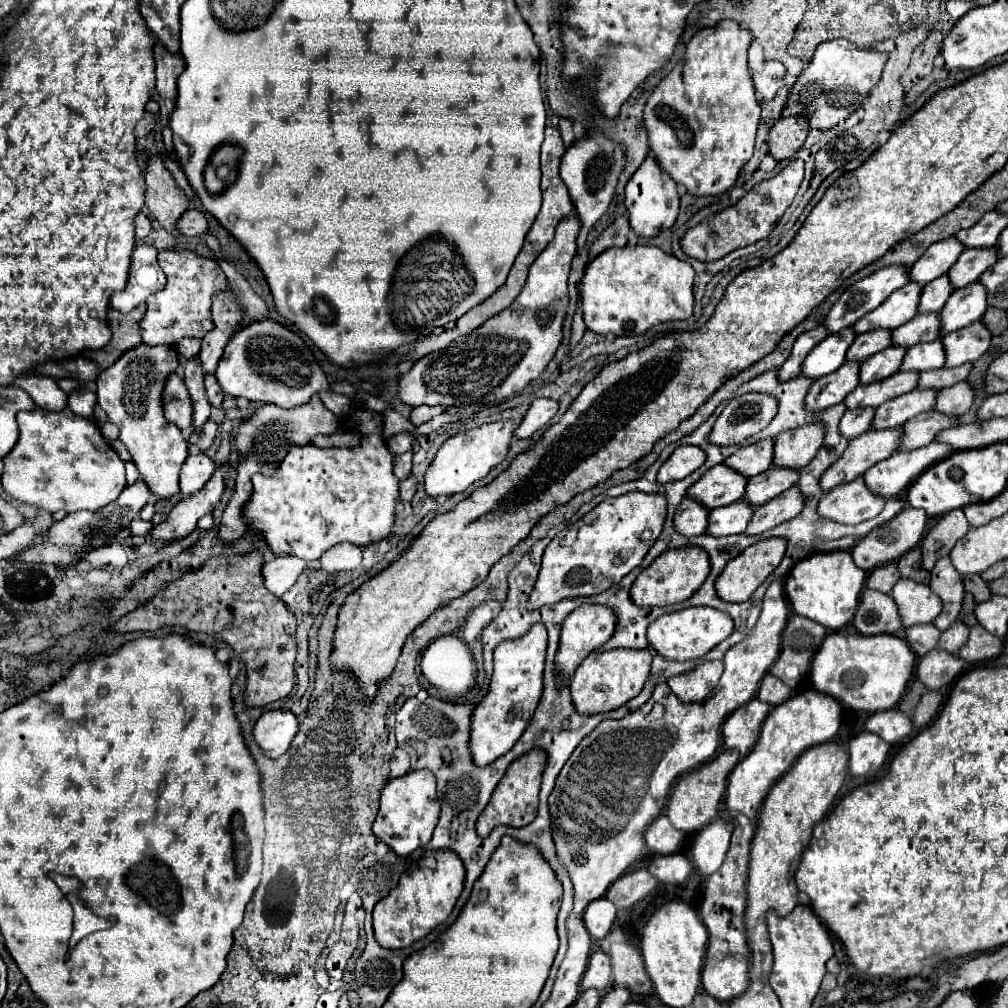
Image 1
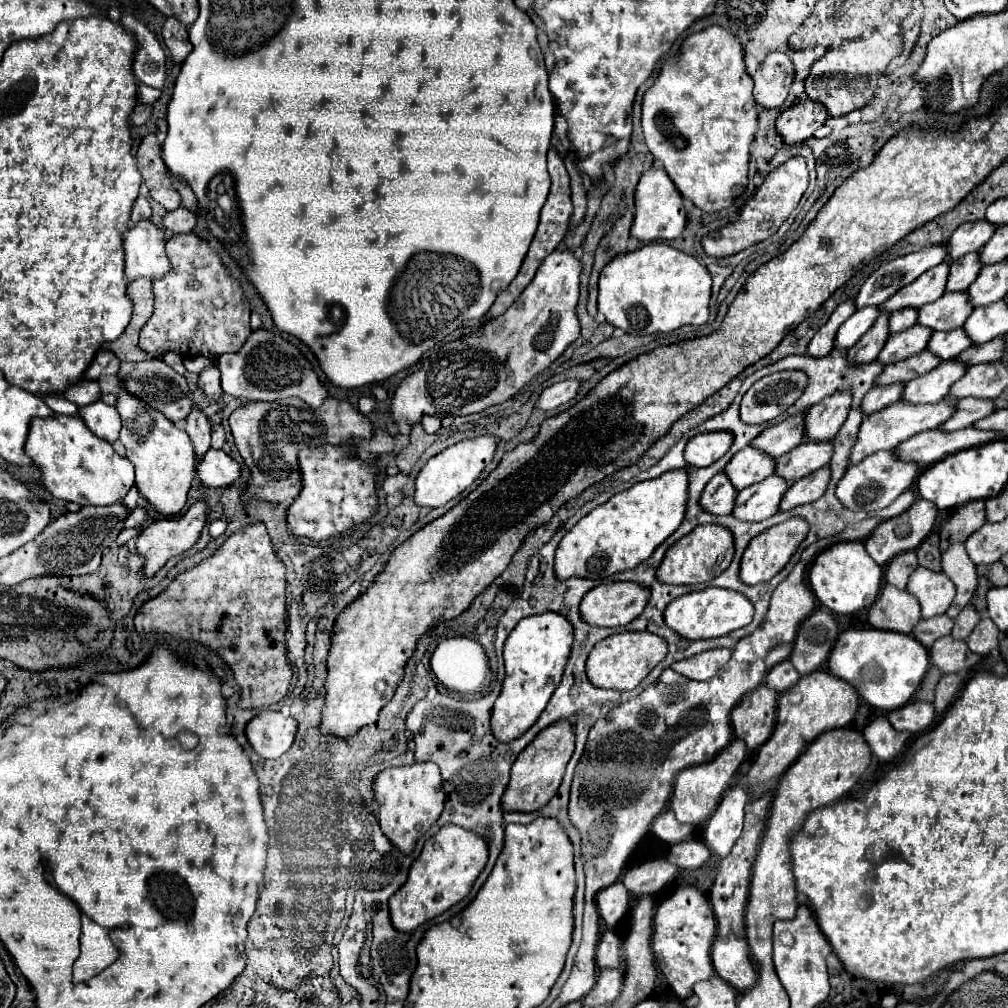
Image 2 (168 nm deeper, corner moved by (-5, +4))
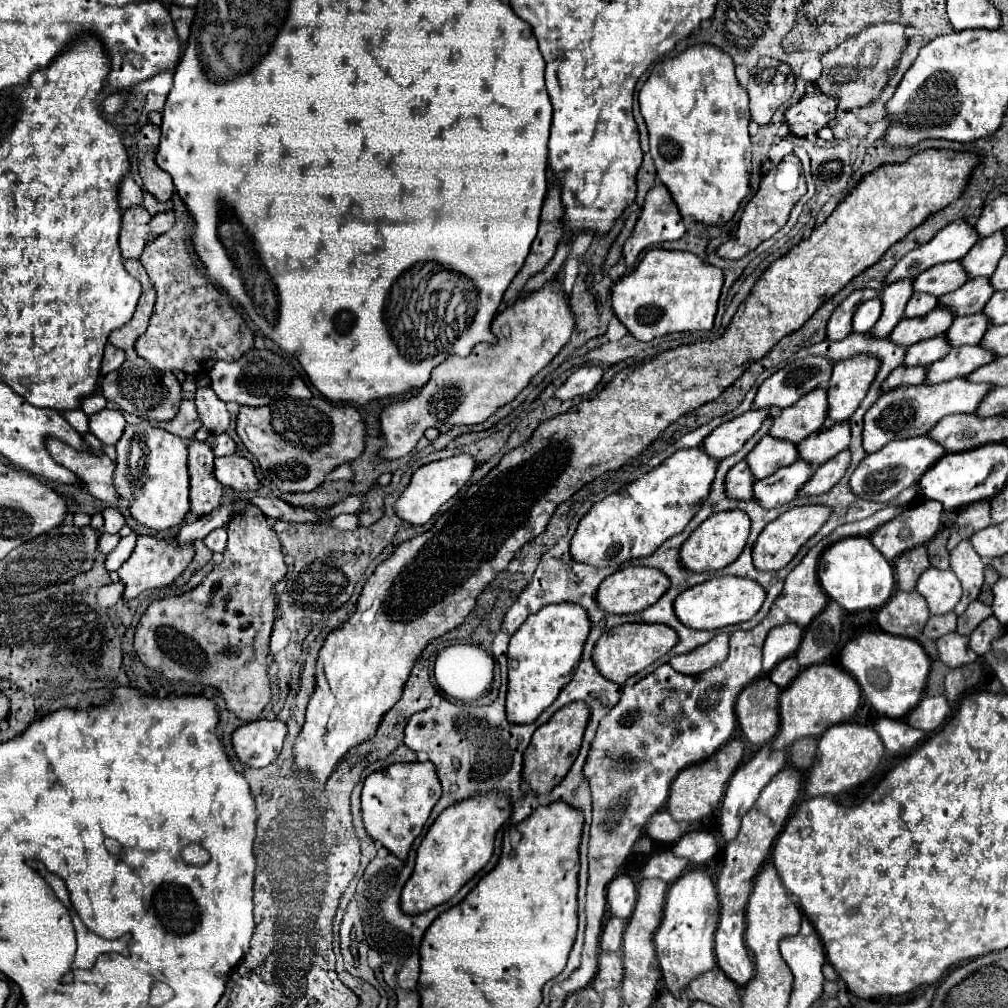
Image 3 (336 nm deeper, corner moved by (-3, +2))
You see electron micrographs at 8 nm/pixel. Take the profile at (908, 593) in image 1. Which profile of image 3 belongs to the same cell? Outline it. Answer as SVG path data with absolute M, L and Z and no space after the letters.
M937 568L925 570L917 580L915 590L927 600L929 612L933 616L951 612L963 592L957 576L951 570L937 570Z

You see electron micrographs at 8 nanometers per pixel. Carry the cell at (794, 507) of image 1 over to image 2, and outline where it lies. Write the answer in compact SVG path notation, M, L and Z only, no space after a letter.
M819 468L813 474L797 480L795 484L789 486L787 494L781 500L781 510L791 510L799 504L807 504L807 502L815 502L817 498L821 498L827 490L827 484L831 480L831 468Z

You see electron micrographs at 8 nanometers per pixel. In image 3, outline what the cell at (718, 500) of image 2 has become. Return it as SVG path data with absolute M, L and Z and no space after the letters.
M743 462L735 464L729 472L727 472L727 478L725 478L725 496L731 498L731 500L751 500L753 498L753 476Z

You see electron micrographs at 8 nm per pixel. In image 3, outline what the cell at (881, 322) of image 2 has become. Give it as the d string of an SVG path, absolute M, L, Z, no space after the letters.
M901 280L895 282L891 286L887 286L881 294L881 304L883 304L883 312L881 318L877 320L877 324L873 326L873 330L869 330L869 334L879 336L879 338L889 338L889 334L893 332L893 328L899 324L899 320L903 318L903 310L907 300L911 298L913 290L911 290L911 280Z

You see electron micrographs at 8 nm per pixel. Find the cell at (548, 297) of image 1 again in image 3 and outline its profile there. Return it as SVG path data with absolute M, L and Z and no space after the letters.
M551 280L543 288L533 290L525 298L519 298L511 308L505 308L495 316L491 324L491 332L493 336L497 336L495 344L481 342L473 346L471 354L465 358L453 354L449 360L445 360L441 366L437 366L431 372L431 380L421 390L417 390L415 396L397 400L381 412L381 430L387 440L387 446L381 450L381 456L385 458L405 456L415 448L425 428L439 428L439 424L455 426L455 424L485 422L491 414L495 414L497 408L509 404L529 384L529 380L559 354L559 350L569 342L573 330L575 330L575 322L573 322L573 312L569 312L569 296L565 294L559 280Z

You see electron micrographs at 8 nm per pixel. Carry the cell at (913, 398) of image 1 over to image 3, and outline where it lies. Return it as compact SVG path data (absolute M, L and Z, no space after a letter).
M961 346L953 348L943 360L935 362L927 368L927 378L923 384L941 384L949 382L953 378L965 378L973 370L977 370L983 364L989 364L995 356L983 350L981 346Z

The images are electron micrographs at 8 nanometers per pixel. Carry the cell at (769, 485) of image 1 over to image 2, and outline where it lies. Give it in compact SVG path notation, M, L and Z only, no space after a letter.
M801 442L791 452L779 458L779 476L787 476L787 482L793 484L799 478L823 468L833 456L833 442Z

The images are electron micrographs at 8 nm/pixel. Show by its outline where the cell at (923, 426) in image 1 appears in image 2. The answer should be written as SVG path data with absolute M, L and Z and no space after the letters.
M963 398L957 402L957 412L943 424L945 432L955 432L967 426L973 426L977 420L989 416L995 410L993 400L983 400L983 398Z

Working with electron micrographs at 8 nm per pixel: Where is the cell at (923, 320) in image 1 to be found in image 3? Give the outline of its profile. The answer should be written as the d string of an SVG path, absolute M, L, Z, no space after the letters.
M971 278L961 288L951 294L941 296L937 302L939 308L947 308L953 316L971 316L983 310L985 302L993 296L989 278Z

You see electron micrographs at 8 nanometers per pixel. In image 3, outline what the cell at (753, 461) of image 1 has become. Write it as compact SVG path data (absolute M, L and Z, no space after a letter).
M813 390L805 394L799 402L783 408L775 418L769 434L787 442L801 442L809 434L823 428L827 418L827 394L825 390Z

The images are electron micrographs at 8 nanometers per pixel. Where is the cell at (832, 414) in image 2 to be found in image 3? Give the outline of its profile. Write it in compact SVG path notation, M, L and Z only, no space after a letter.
M855 356L833 366L833 376L827 390L827 418L841 424L851 418L861 400L865 398L869 384L877 374L879 362L871 356Z

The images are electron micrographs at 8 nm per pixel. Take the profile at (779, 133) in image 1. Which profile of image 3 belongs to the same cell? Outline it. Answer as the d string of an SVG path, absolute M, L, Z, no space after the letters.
M821 92L803 96L795 106L785 110L785 122L793 136L807 136L809 132L819 132L837 114L837 100Z

